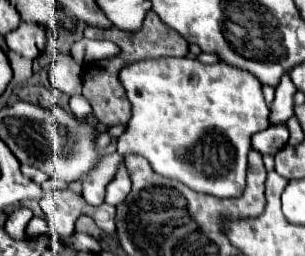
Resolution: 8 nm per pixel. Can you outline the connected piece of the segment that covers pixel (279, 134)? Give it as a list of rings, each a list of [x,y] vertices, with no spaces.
[[[287,124],[269,126],[253,136],[253,148],[261,150],[261,154],[275,154],[281,146],[285,146],[289,140]]]

